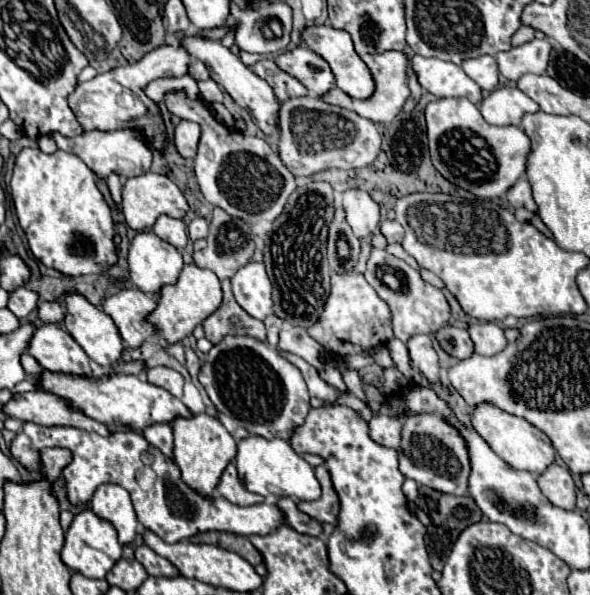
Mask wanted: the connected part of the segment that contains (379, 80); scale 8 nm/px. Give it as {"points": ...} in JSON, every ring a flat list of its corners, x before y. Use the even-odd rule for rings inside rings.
{"points":[[387,50,383,54,365,54,363,56,367,68,371,70,373,78,375,78,375,94,369,98,369,100,351,100,345,92,341,90,331,90,327,96,323,96,325,102,331,102,331,104,339,104,343,108,349,108,353,112,357,112,359,116,363,118,369,118,373,122,391,122,403,108,405,100,409,98,409,86,407,86,407,66,409,66,409,60,407,60,407,54,405,52,397,52,397,50]]}

